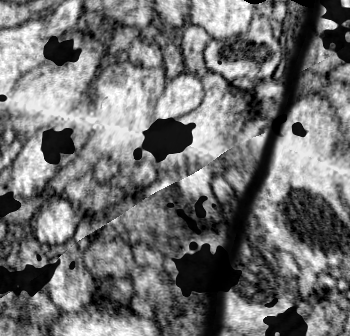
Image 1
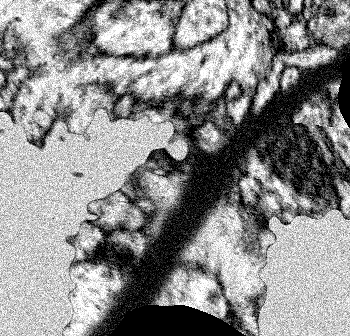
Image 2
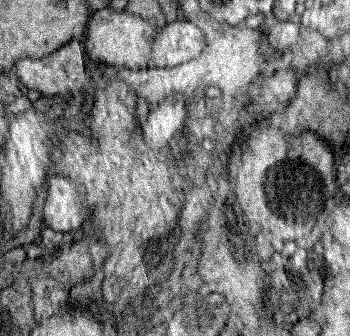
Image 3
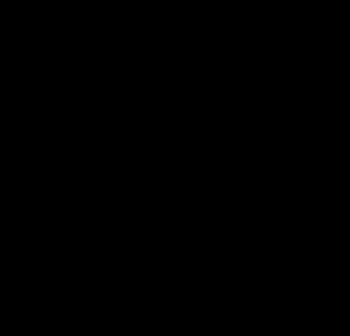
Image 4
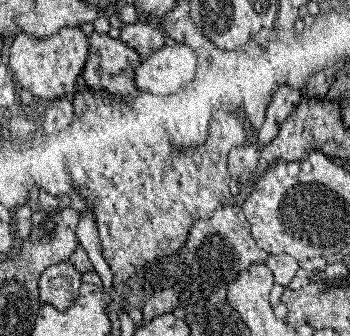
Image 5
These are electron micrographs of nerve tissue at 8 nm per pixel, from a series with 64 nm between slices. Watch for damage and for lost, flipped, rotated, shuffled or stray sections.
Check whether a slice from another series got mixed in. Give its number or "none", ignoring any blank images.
none

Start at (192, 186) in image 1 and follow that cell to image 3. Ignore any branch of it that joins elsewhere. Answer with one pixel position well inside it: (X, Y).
(164, 125)

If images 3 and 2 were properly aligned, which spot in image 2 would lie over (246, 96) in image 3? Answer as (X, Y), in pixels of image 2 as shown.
(261, 97)

